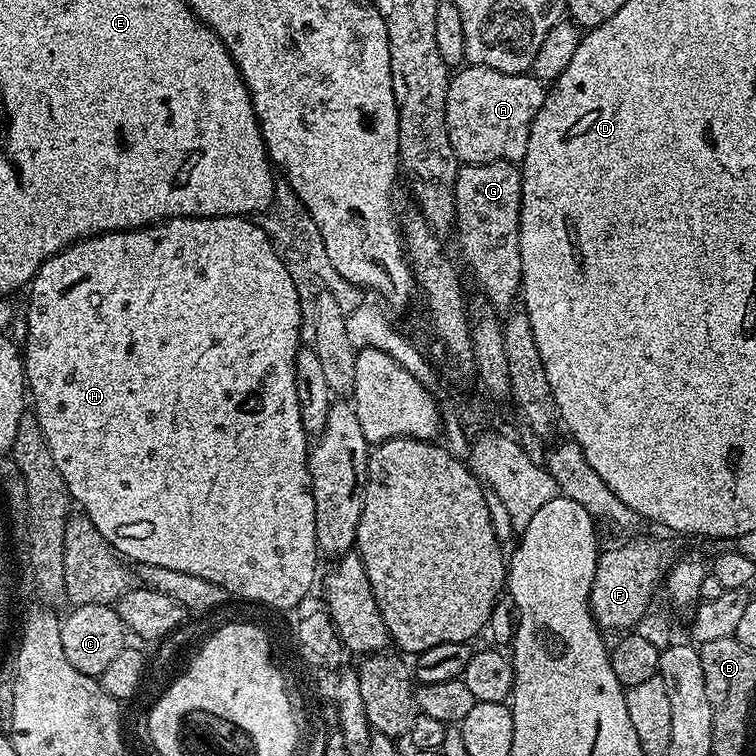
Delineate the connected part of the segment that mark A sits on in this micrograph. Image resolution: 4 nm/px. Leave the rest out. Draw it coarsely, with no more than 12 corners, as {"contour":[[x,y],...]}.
{"contour":[[481,64],[449,79],[464,164],[523,160],[545,85]]}

